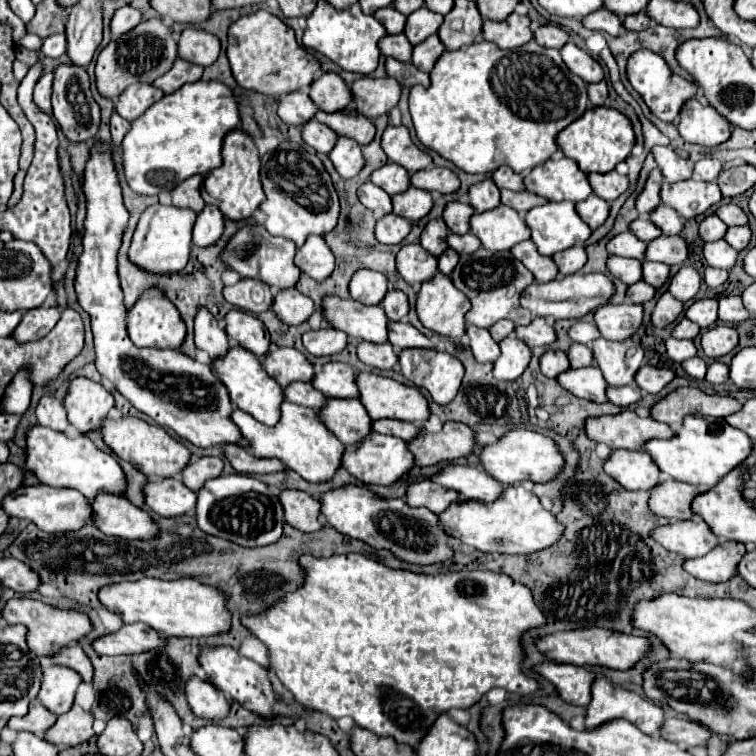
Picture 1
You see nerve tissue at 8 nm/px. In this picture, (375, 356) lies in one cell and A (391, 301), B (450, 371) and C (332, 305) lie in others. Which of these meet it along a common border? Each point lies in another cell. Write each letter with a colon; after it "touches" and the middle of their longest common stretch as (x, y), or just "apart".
A: apart
B: touches (397, 360)
C: touches (372, 341)

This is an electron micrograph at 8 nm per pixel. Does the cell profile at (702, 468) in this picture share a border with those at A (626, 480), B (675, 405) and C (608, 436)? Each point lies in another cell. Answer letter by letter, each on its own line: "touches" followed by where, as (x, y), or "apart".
A: touches (653, 461)
B: touches (700, 414)
C: touches (657, 438)

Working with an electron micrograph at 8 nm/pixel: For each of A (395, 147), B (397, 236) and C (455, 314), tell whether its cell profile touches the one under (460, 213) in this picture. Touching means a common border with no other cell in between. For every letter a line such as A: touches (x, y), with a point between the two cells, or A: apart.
A: apart
B: apart
C: apart

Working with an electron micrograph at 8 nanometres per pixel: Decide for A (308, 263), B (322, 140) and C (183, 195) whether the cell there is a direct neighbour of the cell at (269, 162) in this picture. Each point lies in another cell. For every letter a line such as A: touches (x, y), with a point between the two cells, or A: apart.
A: touches (307, 236)
B: touches (309, 148)
C: apart

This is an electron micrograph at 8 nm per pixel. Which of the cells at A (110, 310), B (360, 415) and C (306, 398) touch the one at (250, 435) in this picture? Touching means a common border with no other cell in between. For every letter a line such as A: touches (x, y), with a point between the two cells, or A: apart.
A: touches (235, 423)
B: touches (329, 429)
C: touches (301, 405)

